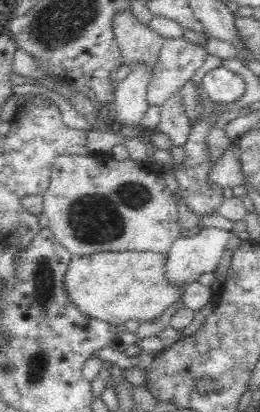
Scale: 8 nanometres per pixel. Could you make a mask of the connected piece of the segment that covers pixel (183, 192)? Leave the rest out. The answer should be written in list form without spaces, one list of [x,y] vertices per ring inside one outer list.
[[[212,116],[210,120],[198,124],[198,126],[194,126],[194,128],[190,130],[190,136],[188,136],[188,140],[186,140],[186,146],[184,146],[186,158],[184,158],[184,162],[174,170],[176,180],[178,180],[178,194],[186,200],[186,206],[190,208],[190,212],[194,212],[196,216],[202,216],[202,218],[204,218],[204,216],[210,216],[210,214],[214,214],[214,212],[218,212],[220,204],[226,200],[226,198],[224,198],[224,188],[216,186],[216,184],[208,178],[208,174],[210,174],[210,170],[212,170],[212,166],[214,166],[214,164],[210,164],[210,158],[208,158],[210,152],[206,150],[208,132],[210,132],[210,128],[212,128],[212,122],[214,122],[214,116]]]

